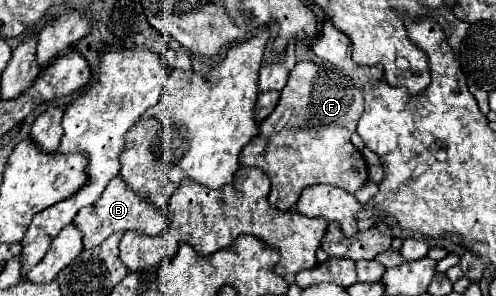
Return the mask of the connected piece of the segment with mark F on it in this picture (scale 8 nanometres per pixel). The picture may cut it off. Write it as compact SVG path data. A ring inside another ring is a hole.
M302 61L296 63L296 67L290 71L290 79L286 87L280 91L280 101L270 117L266 117L260 123L260 133L242 149L240 153L240 165L242 167L260 167L272 181L270 191L270 205L274 205L280 211L290 211L300 199L300 193L304 187L326 183L340 187L348 193L356 193L360 187L364 187L368 179L366 161L362 153L350 143L350 135L356 131L356 123L364 111L364 97L358 85L332 69L320 67L314 61Z

